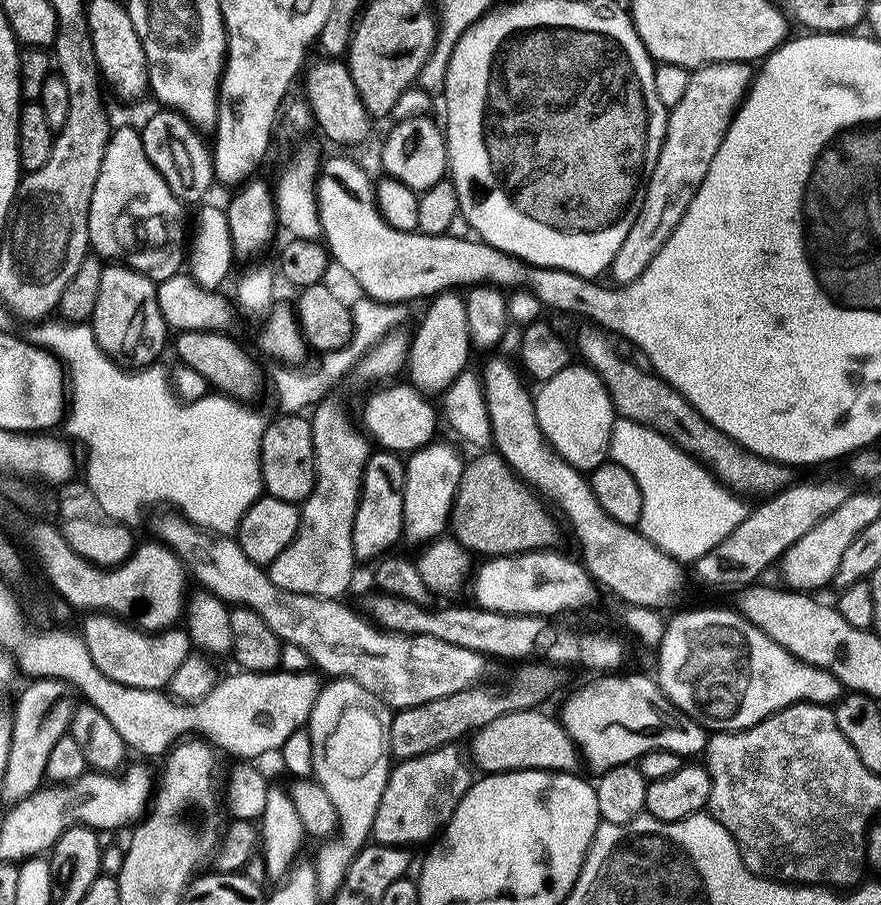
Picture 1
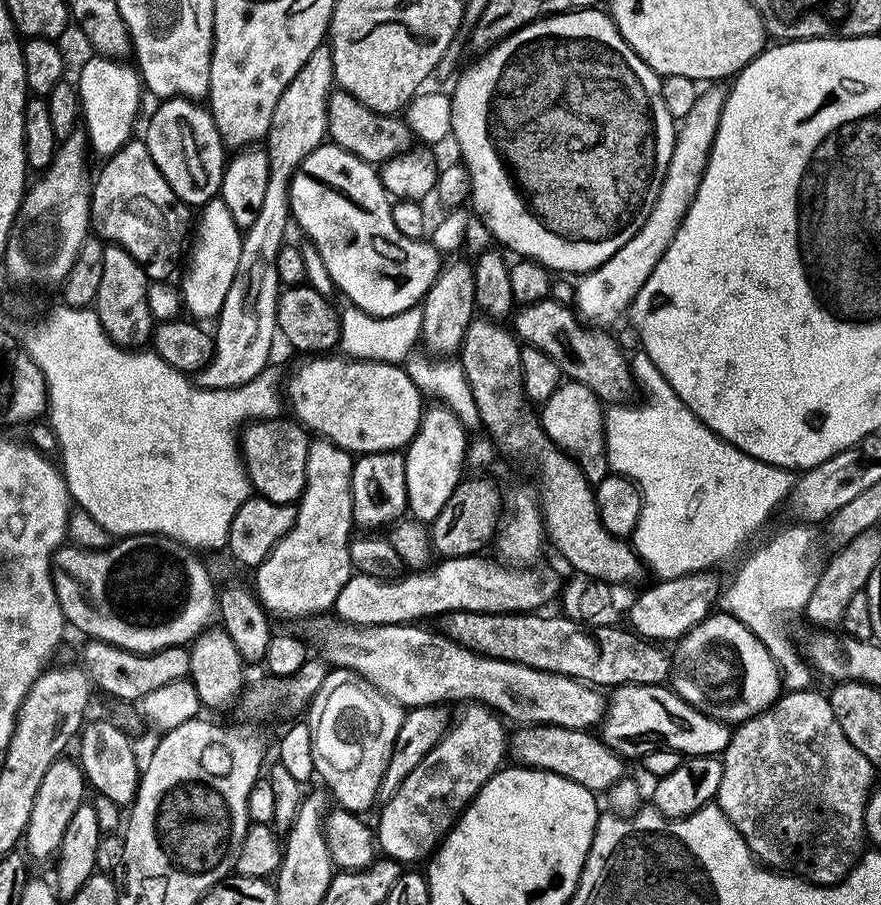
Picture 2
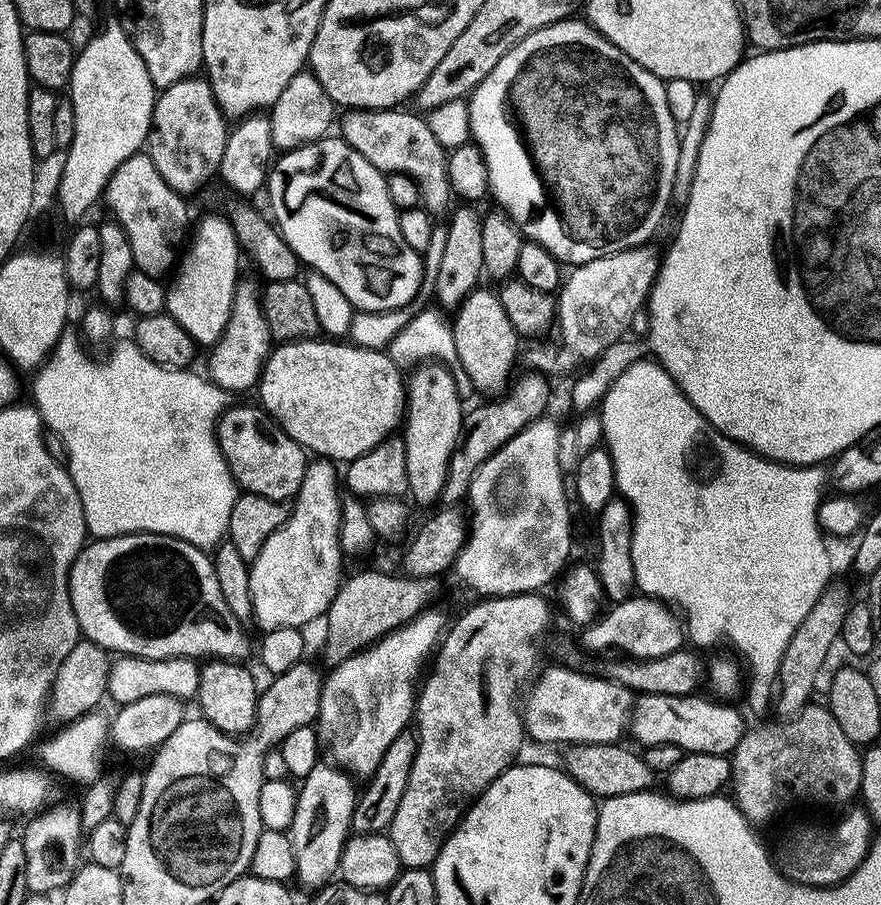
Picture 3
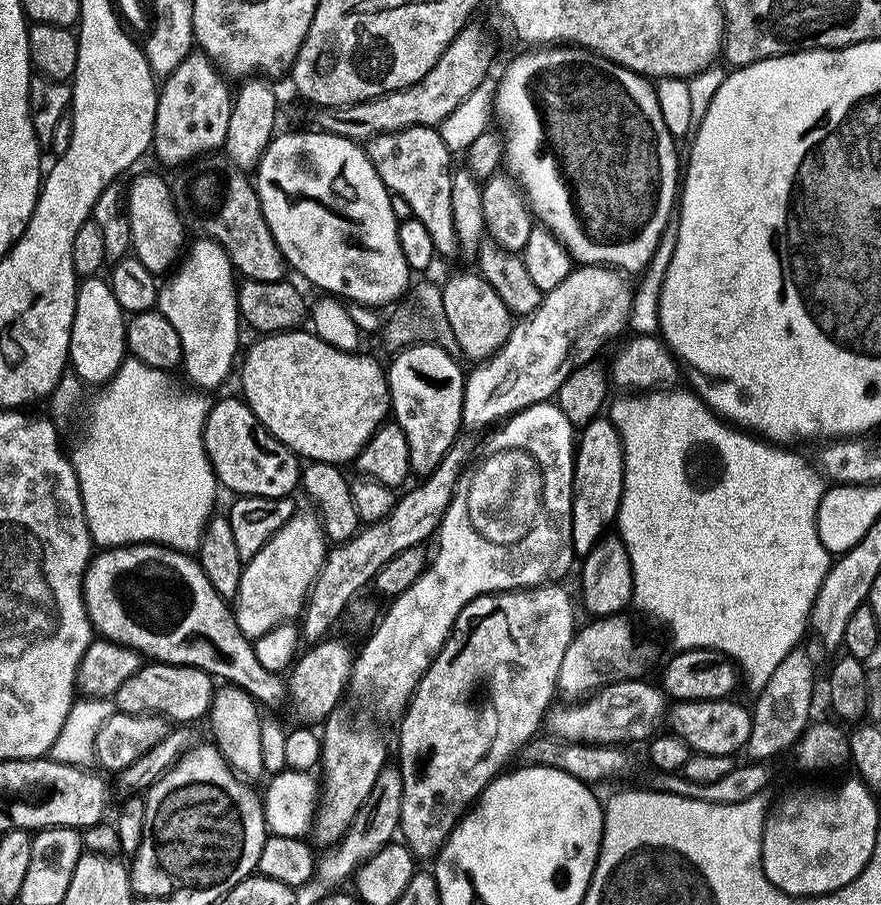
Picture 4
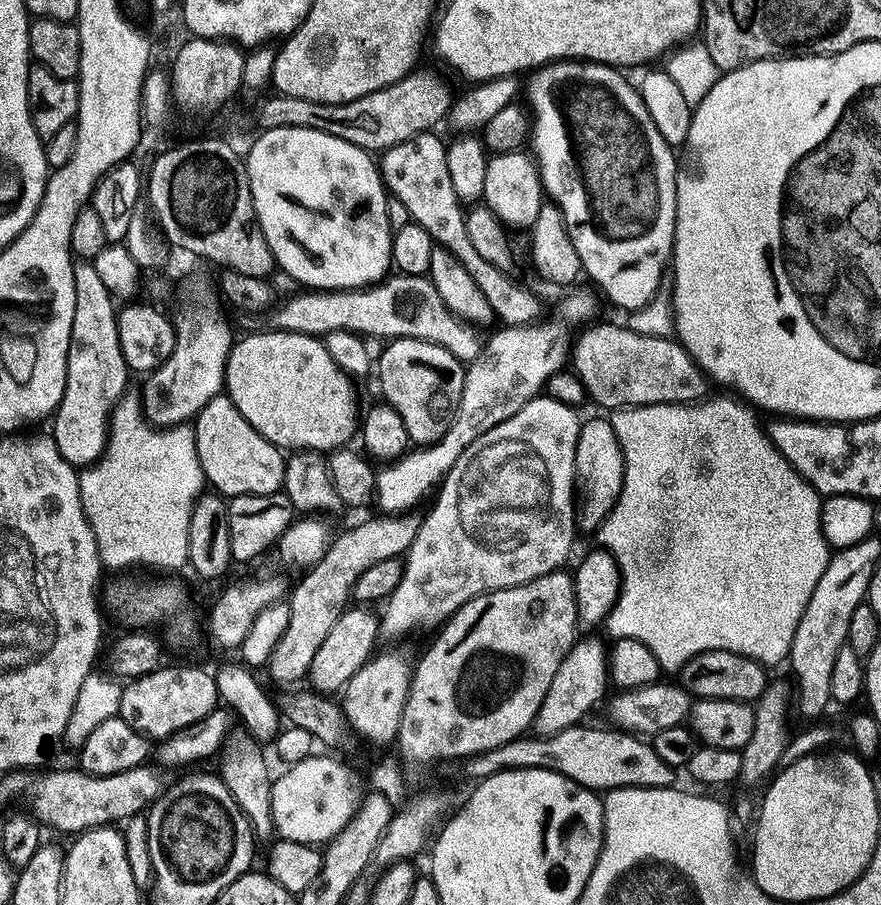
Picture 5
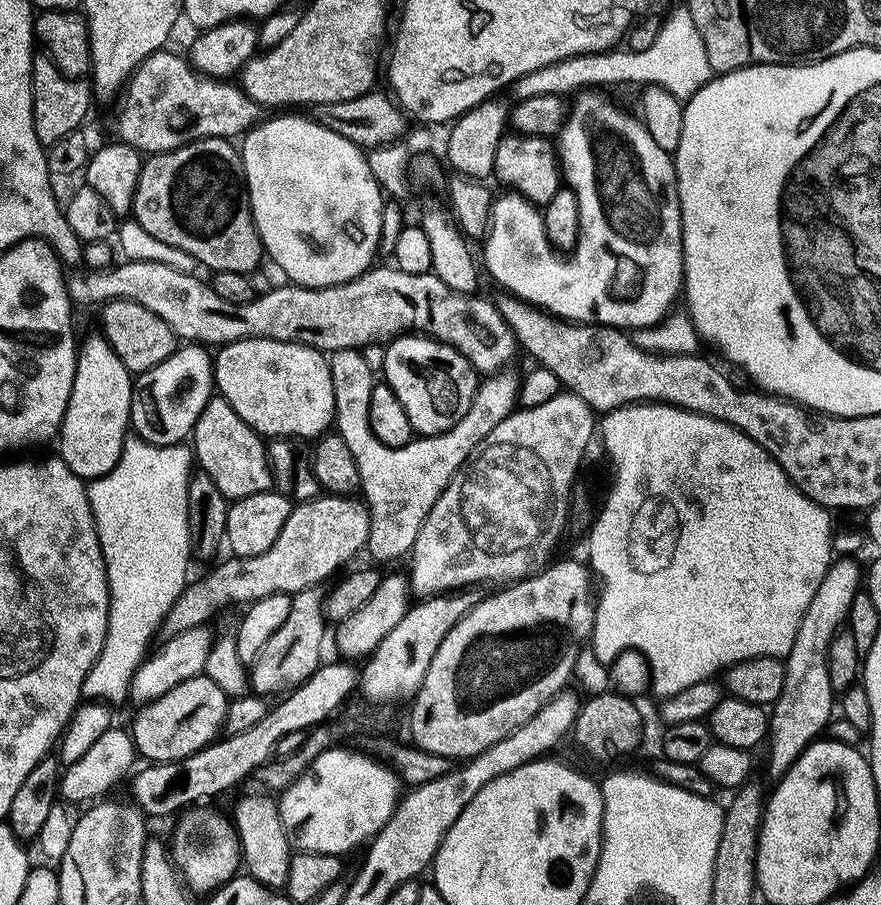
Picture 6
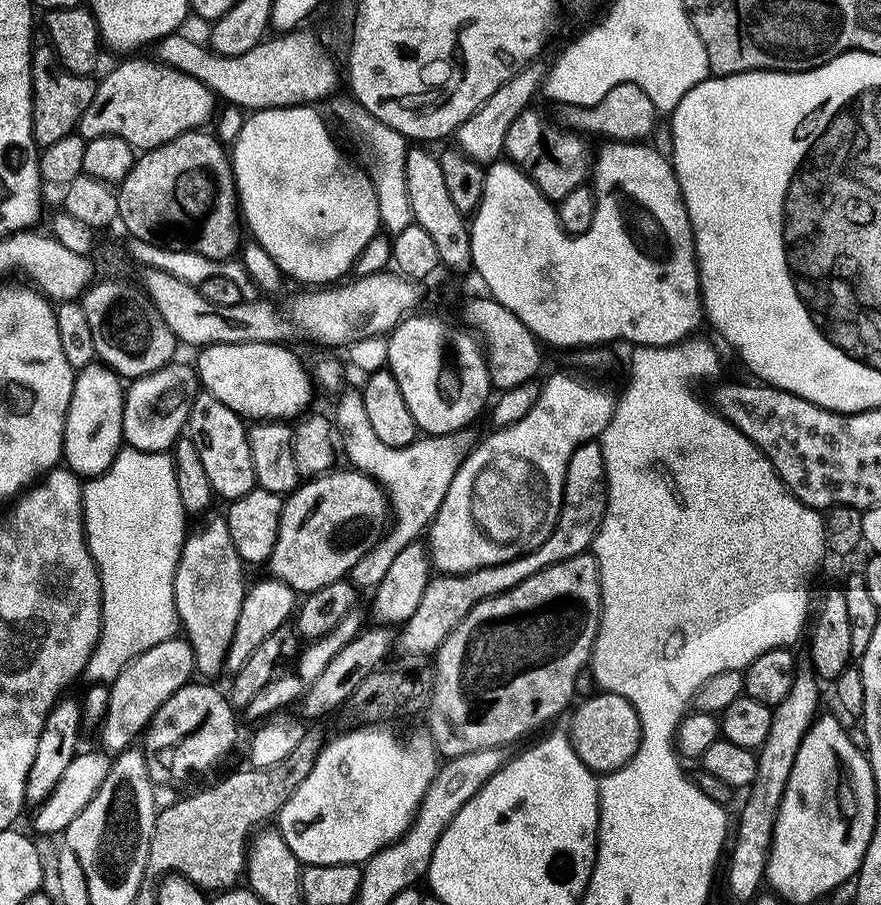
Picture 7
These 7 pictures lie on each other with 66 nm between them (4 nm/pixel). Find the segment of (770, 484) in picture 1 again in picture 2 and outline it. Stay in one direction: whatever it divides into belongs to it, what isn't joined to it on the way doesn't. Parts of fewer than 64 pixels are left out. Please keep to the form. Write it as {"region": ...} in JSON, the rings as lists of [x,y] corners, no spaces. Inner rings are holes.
{"region":[[[554,298],[525,305],[519,312],[514,318],[514,332],[525,345],[540,349],[551,360],[562,363],[563,375],[569,381],[584,384],[605,405],[616,406],[627,401],[624,399],[632,392],[632,368],[611,331],[597,330],[581,322],[569,305],[560,304]]]}

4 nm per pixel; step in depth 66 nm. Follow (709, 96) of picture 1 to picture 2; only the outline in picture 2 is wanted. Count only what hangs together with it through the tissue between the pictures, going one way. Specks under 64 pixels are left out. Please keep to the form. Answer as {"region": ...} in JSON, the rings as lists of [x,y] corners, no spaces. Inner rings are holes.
{"region":[[[723,87],[709,88],[712,88],[709,92],[704,90],[699,93],[693,110],[685,116],[684,120],[679,121],[674,158],[670,158],[670,170],[666,170],[666,178],[662,182],[658,202],[646,226],[614,258],[600,268],[585,273],[579,279],[580,284],[577,283],[574,292],[577,313],[585,323],[597,329],[611,329],[623,315],[625,317],[629,313],[642,287],[650,280],[650,275],[657,269],[666,250],[677,237],[690,206],[694,206],[694,198],[698,198],[698,190],[702,186],[702,178],[706,174],[714,150],[714,142],[718,138],[726,99],[725,89],[720,89]]]}

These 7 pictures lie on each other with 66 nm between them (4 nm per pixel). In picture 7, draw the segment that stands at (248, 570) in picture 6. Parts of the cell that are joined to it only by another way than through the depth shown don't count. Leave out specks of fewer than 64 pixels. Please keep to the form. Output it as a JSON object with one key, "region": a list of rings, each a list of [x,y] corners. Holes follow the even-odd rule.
{"region":[[[333,470],[325,475],[320,475],[309,479],[307,482],[301,483],[295,492],[285,499],[284,513],[282,514],[282,522],[280,523],[280,537],[276,543],[276,549],[270,561],[271,575],[277,580],[286,582],[286,586],[290,586],[298,594],[311,594],[322,590],[326,586],[330,586],[334,582],[345,579],[358,566],[358,562],[362,562],[362,558],[366,558],[366,554],[370,554],[376,549],[376,545],[380,543],[385,535],[386,529],[390,524],[390,501],[383,488],[376,483],[370,476],[365,476],[363,472],[355,470],[347,470],[348,472],[340,472]]]}

